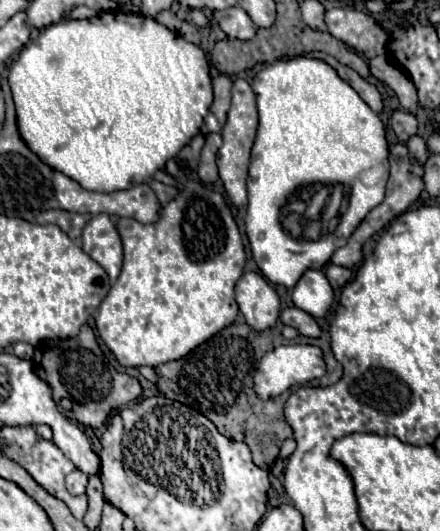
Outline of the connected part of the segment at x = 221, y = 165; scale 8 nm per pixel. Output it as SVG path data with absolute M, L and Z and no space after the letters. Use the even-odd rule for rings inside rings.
M236 79L232 85L232 105L228 111L226 125L222 127L222 147L218 151L218 171L220 179L224 183L224 189L232 203L236 207L244 207L248 203L246 199L246 177L248 177L248 163L250 163L250 149L256 137L258 127L258 111L256 111L256 99L252 93L252 87L246 79Z

